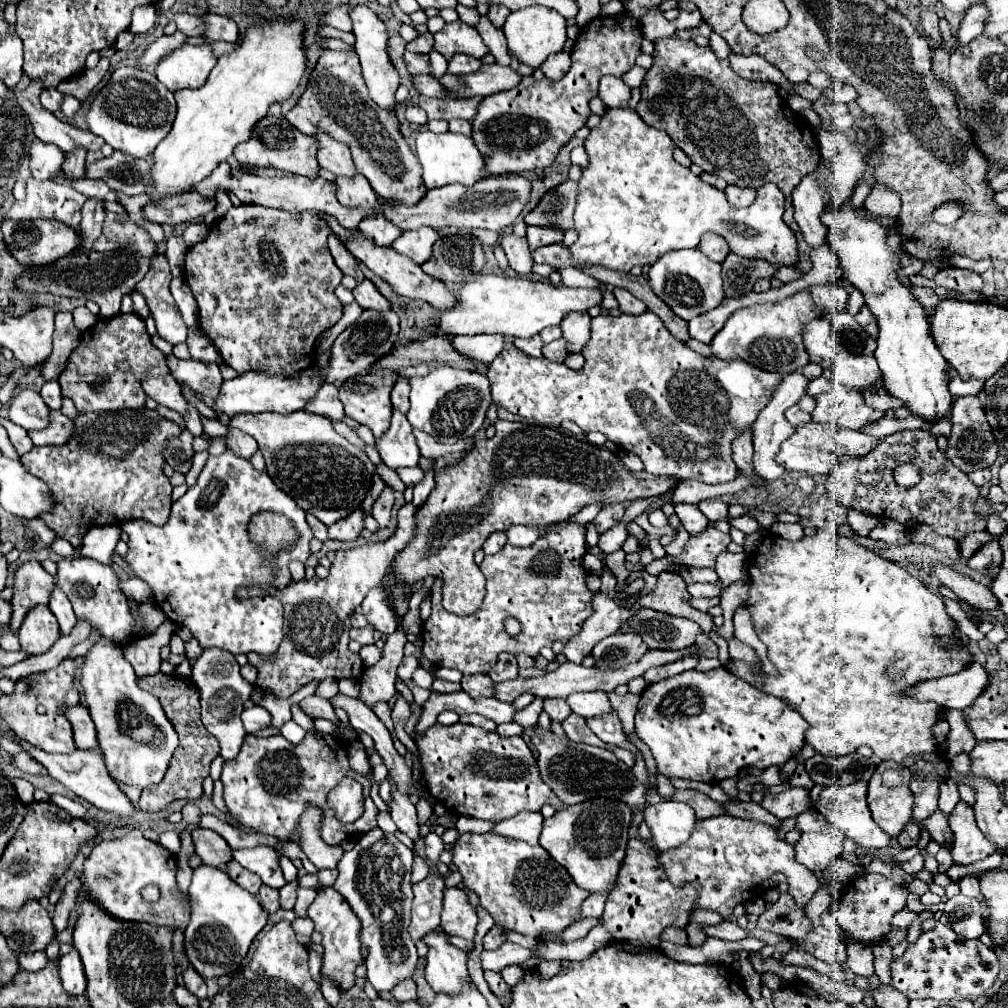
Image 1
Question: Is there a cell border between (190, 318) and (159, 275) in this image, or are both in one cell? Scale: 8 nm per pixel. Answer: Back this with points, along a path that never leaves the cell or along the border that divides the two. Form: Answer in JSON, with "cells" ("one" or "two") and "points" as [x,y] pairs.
{"cells":"two","points":[[173,277],[169,289],[187,327]]}

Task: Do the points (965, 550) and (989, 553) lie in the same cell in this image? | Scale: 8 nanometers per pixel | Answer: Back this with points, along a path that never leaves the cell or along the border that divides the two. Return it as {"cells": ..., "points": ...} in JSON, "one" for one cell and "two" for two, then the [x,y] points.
{"cells":"two","points":[[968,561],[984,544],[987,544],[987,542],[991,542],[994,540],[999,541]]}

